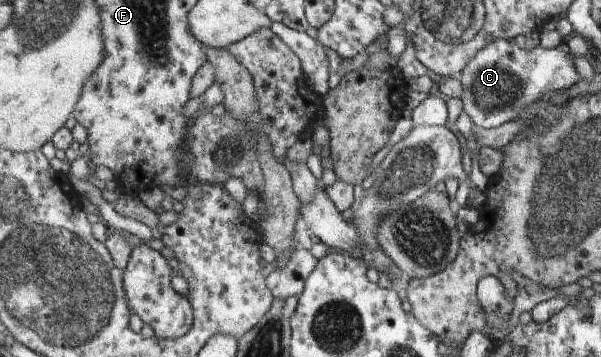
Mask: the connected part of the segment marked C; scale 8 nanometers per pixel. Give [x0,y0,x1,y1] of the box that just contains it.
[457,40,583,128]

